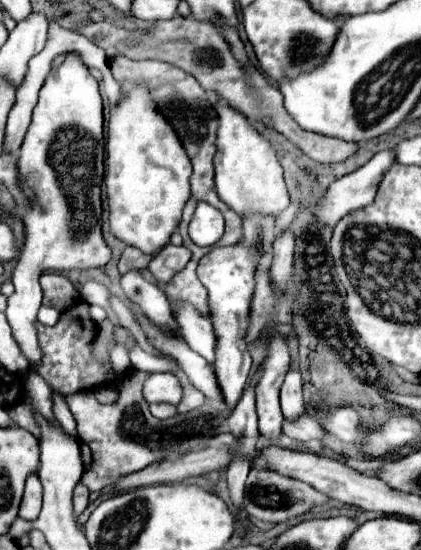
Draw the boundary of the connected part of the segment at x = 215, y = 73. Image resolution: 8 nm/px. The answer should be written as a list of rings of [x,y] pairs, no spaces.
[[[173,18],[173,20],[163,20],[157,22],[155,28],[149,34],[139,34],[139,32],[129,32],[125,28],[117,28],[111,22],[89,22],[85,26],[75,28],[77,34],[87,36],[93,44],[103,48],[107,56],[129,56],[133,60],[143,60],[143,58],[157,58],[163,62],[169,62],[177,68],[183,68],[191,76],[197,78],[197,82],[205,88],[207,94],[219,96],[221,100],[229,102],[229,106],[237,108],[241,114],[245,114],[251,120],[259,120],[273,130],[285,134],[285,138],[293,140],[309,158],[325,164],[335,164],[339,160],[347,160],[359,146],[357,144],[347,144],[345,140],[321,136],[315,132],[307,132],[299,128],[297,122],[285,112],[283,108],[283,94],[279,92],[277,86],[273,86],[265,76],[249,62],[247,66],[239,64],[239,60],[233,56],[229,42],[219,34],[213,24],[199,22],[195,18]]]

